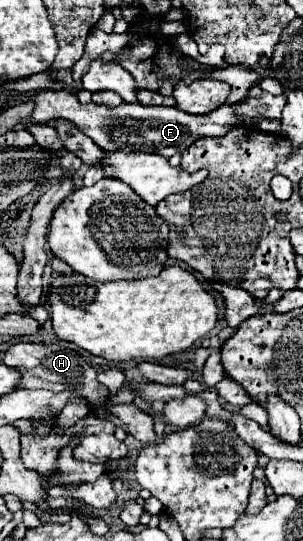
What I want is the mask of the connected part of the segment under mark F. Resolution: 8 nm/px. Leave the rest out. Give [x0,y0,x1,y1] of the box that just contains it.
[16,91,286,157]

